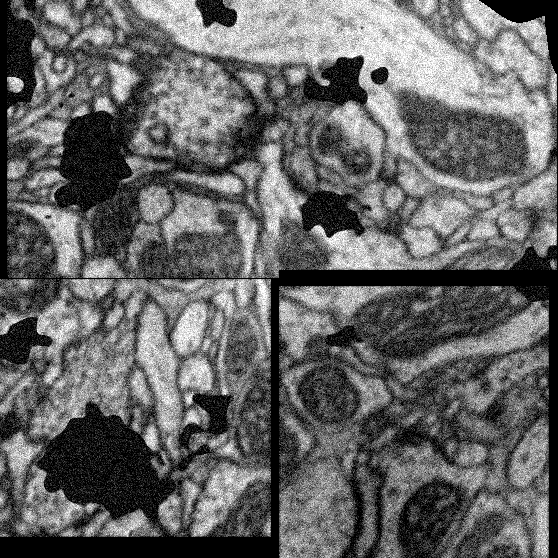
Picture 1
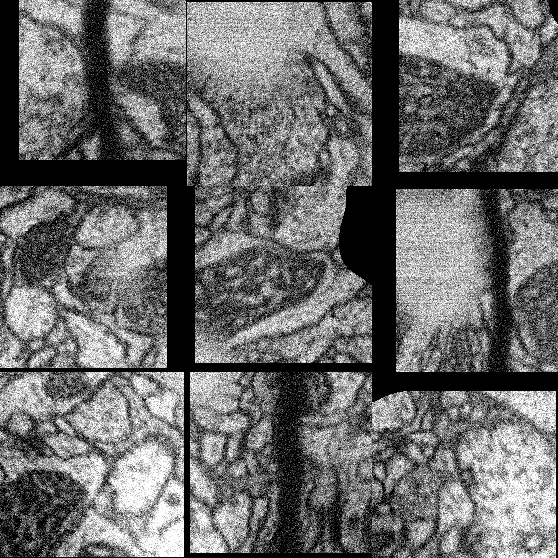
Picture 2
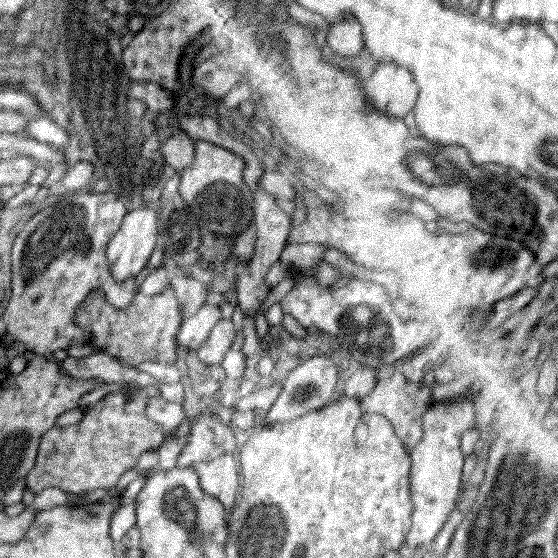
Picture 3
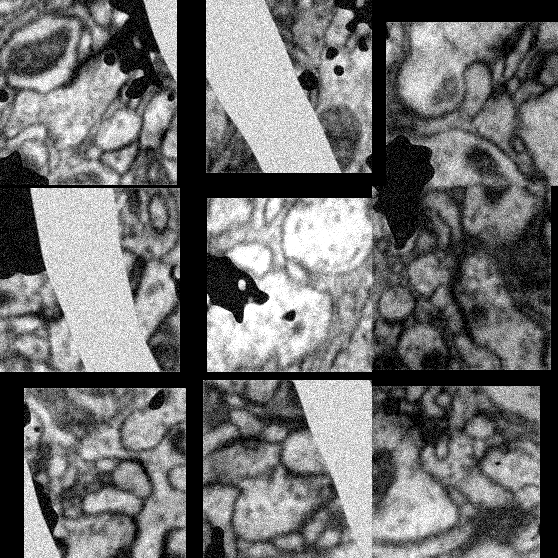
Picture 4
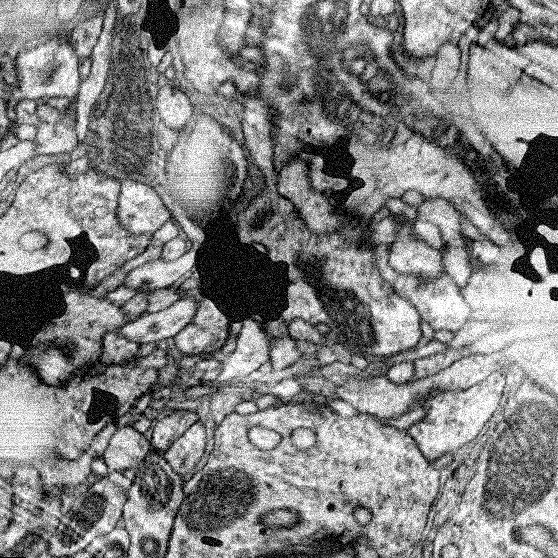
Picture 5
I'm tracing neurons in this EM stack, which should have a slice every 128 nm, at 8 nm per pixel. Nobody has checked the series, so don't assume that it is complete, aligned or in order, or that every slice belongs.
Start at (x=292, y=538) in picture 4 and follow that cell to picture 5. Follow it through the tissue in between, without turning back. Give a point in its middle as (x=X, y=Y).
(x=121, y=296)

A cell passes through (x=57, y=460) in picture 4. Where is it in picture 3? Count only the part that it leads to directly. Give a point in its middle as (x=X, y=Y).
(x=156, y=281)

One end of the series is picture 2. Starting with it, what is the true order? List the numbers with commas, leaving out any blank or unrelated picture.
2, 1, 3, 5, 4

